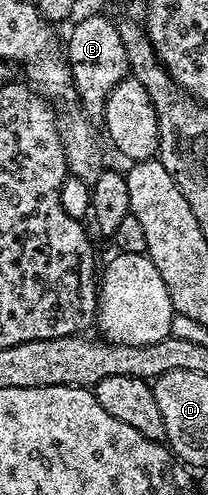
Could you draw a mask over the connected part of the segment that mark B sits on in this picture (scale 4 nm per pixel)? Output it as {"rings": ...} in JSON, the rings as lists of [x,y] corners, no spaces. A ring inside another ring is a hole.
{"rings":[[[107,17],[81,18],[72,27],[67,41],[65,37],[65,56],[83,112],[91,119],[102,118],[112,87],[121,83],[129,73],[125,43],[121,43],[118,24]]]}

